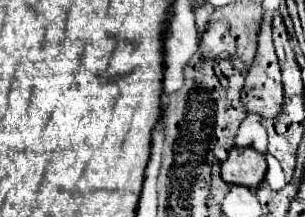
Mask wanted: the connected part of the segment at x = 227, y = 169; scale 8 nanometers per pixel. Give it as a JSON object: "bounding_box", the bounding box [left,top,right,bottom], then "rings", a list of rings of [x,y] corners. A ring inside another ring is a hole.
{"bounding_box":[221,148,267,188],"rings":[[[231,148],[227,160],[221,164],[221,178],[227,184],[241,184],[257,188],[267,172],[265,156],[253,148]]]}

